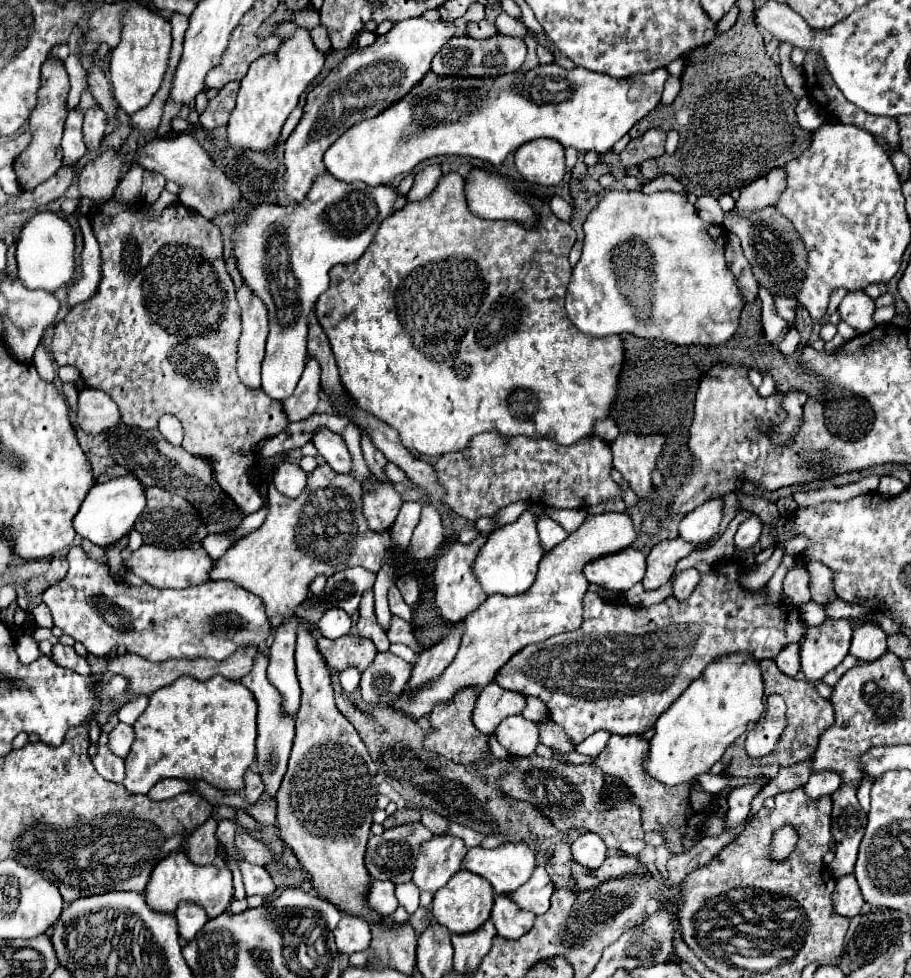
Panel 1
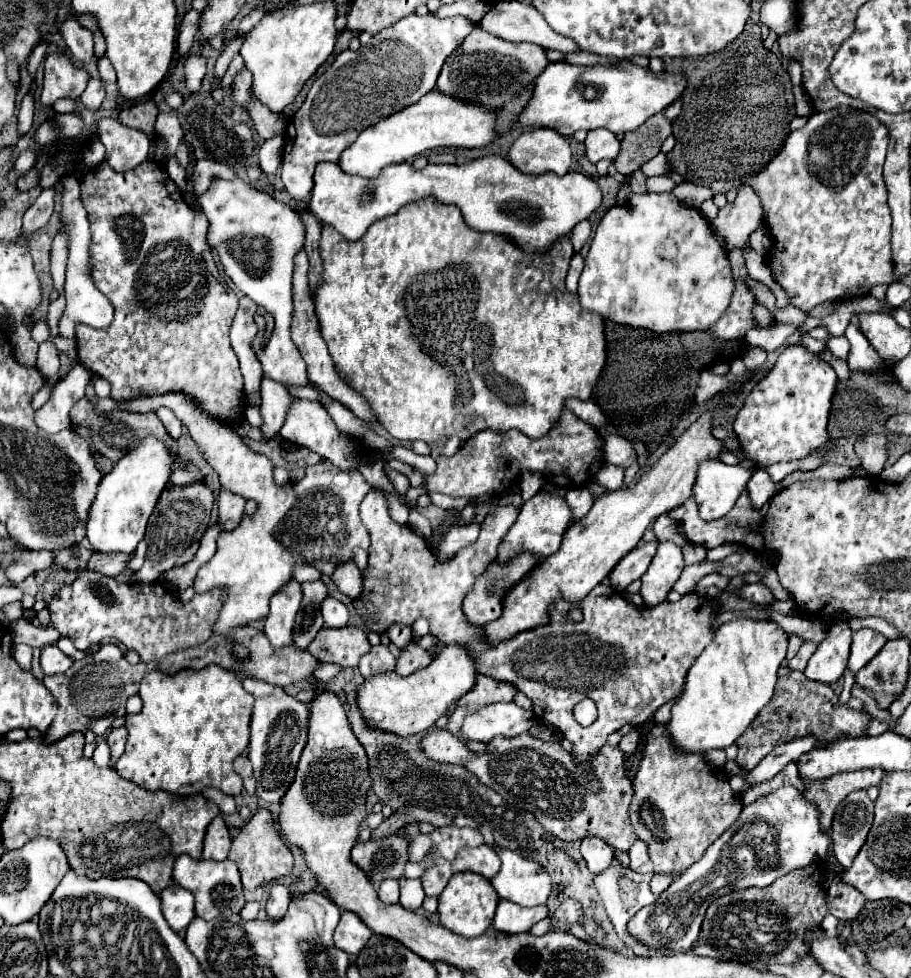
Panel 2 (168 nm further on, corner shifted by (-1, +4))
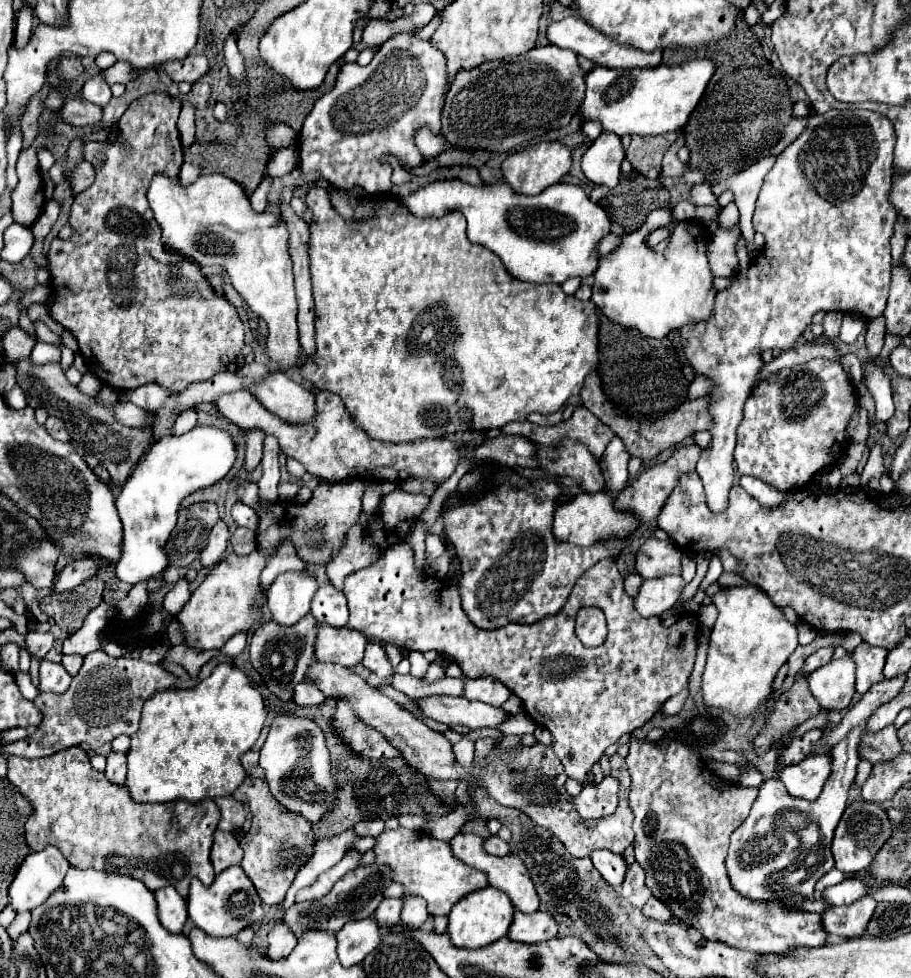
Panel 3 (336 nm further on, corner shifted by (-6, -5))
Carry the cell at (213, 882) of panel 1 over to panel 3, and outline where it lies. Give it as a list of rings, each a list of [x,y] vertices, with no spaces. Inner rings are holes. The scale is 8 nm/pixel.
[[[231,866],[223,870],[211,886],[203,886],[201,880],[191,880],[191,890],[187,896],[187,908],[189,918],[199,926],[205,934],[219,938],[219,936],[235,936],[245,926],[257,922],[263,918],[263,908],[259,894],[255,892],[255,886],[247,878],[247,874],[241,870],[241,866]]]

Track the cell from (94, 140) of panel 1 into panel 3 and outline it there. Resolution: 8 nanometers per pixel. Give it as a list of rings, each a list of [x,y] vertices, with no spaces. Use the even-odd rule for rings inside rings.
[[[99,76],[89,78],[89,80],[83,84],[81,92],[83,92],[83,98],[85,98],[87,102],[97,104],[97,106],[101,106],[101,108],[103,108],[103,106],[107,106],[107,104],[109,104],[109,100],[111,100],[109,84],[107,84],[107,82],[103,82]]]

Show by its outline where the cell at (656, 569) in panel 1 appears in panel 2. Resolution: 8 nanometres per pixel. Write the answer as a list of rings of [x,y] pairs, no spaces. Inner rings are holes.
[[[672,541],[660,543],[656,559],[652,561],[650,569],[642,575],[640,597],[642,597],[644,605],[656,607],[662,601],[666,601],[666,597],[672,591],[672,585],[678,581],[682,569],[684,569],[682,549]]]

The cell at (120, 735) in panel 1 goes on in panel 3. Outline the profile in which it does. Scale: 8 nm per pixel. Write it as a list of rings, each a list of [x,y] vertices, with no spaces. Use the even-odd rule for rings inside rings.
[[[111,752],[111,754],[107,756],[105,776],[107,776],[111,782],[123,784],[123,782],[125,782],[125,774],[127,774],[127,754]]]

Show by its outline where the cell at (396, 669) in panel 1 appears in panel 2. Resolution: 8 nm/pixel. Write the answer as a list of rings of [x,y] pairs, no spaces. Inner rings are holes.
[[[376,645],[370,649],[370,653],[366,653],[366,657],[360,659],[360,673],[362,677],[372,677],[374,673],[386,673],[386,671],[394,671],[396,659],[390,653],[388,647],[384,645]]]

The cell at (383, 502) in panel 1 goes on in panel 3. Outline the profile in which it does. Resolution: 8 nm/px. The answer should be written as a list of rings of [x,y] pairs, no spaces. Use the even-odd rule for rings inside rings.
[[[405,542],[389,546],[371,566],[357,570],[345,580],[343,588],[349,606],[349,628],[361,632],[365,638],[377,638],[405,650],[435,650],[447,654],[457,662],[465,678],[495,678],[503,682],[515,696],[523,700],[525,712],[537,726],[545,726],[553,734],[553,750],[569,778],[581,784],[581,794],[573,798],[581,818],[609,816],[617,808],[619,782],[611,776],[603,776],[601,782],[591,784],[595,766],[603,752],[615,744],[623,734],[631,734],[649,722],[665,700],[679,694],[687,686],[687,678],[695,664],[699,620],[695,614],[683,614],[673,626],[665,628],[661,618],[643,618],[635,610],[633,600],[623,592],[623,578],[615,566],[615,560],[603,560],[591,566],[573,586],[563,610],[555,616],[541,618],[533,624],[507,624],[495,630],[477,628],[461,608],[459,586],[445,586],[441,580],[419,574],[413,550]],[[595,606],[607,616],[607,640],[597,648],[587,648],[575,634],[575,618],[581,608]]]

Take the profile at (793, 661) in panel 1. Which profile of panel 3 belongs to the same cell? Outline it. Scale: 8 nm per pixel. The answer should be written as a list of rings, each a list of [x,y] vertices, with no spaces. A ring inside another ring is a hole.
[[[821,648],[821,650],[817,650],[815,654],[811,654],[807,660],[805,660],[805,664],[803,664],[803,668],[801,668],[801,674],[811,674],[813,670],[817,670],[819,666],[823,666],[823,664],[827,664],[827,660],[831,660],[831,656],[833,656],[833,648]]]

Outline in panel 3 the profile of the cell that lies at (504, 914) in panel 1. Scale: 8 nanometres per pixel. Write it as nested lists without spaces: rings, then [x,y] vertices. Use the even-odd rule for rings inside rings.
[[[515,912],[507,936],[515,942],[525,942],[525,944],[545,942],[557,936],[557,922],[547,912],[535,912],[535,914]]]

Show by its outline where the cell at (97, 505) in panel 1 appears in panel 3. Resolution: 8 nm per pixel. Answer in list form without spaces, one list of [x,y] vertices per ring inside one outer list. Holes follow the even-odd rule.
[[[195,426],[181,436],[163,436],[151,444],[115,500],[123,524],[121,556],[115,562],[115,572],[121,582],[133,586],[141,580],[159,576],[159,572],[167,566],[163,544],[175,528],[181,500],[195,490],[219,482],[233,462],[235,444],[231,434],[211,426]]]

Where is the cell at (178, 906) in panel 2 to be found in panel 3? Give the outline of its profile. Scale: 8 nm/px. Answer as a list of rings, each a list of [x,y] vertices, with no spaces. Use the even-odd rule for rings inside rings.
[[[173,886],[157,890],[155,900],[159,906],[159,920],[163,922],[163,926],[173,934],[183,932],[183,926],[187,922],[187,900],[179,896]]]

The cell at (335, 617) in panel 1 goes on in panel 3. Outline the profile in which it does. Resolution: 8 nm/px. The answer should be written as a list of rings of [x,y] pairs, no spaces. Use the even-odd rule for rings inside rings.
[[[331,584],[319,586],[311,602],[311,614],[319,620],[319,624],[335,626],[335,628],[347,626],[349,612],[347,612],[345,594]]]

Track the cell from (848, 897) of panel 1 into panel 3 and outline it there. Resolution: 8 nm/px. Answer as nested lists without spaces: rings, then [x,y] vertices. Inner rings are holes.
[[[861,898],[849,906],[837,906],[823,914],[823,926],[829,934],[857,938],[865,932],[867,922],[873,916],[877,902],[873,898]]]

